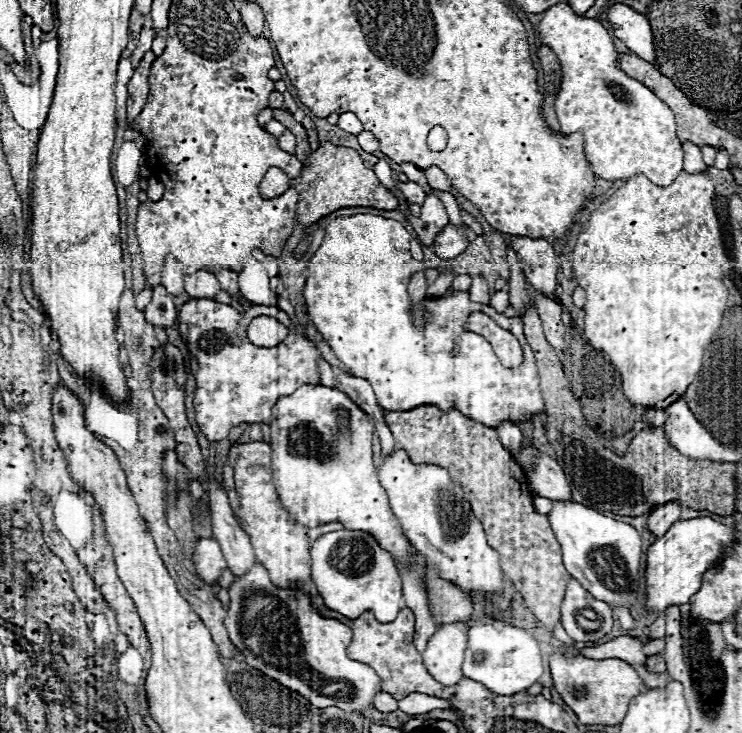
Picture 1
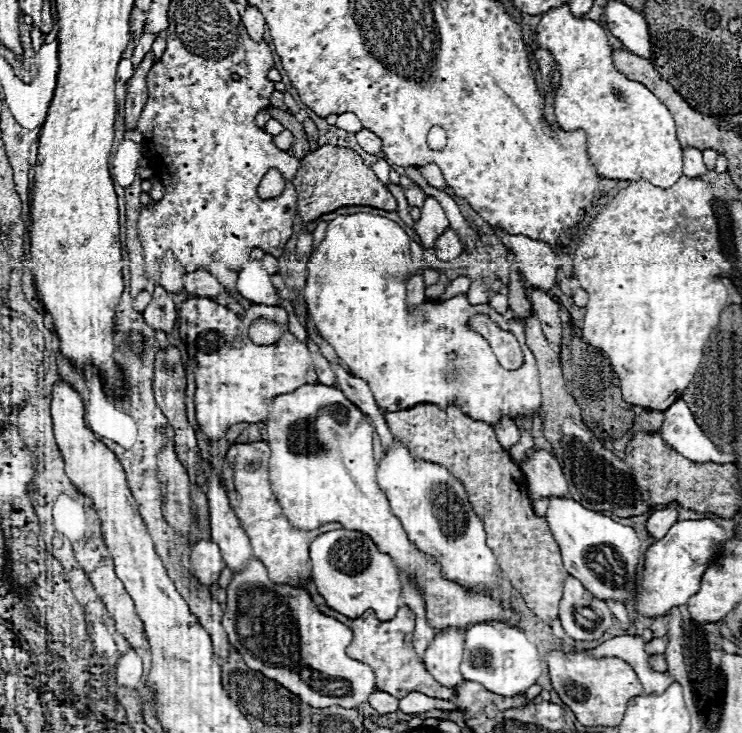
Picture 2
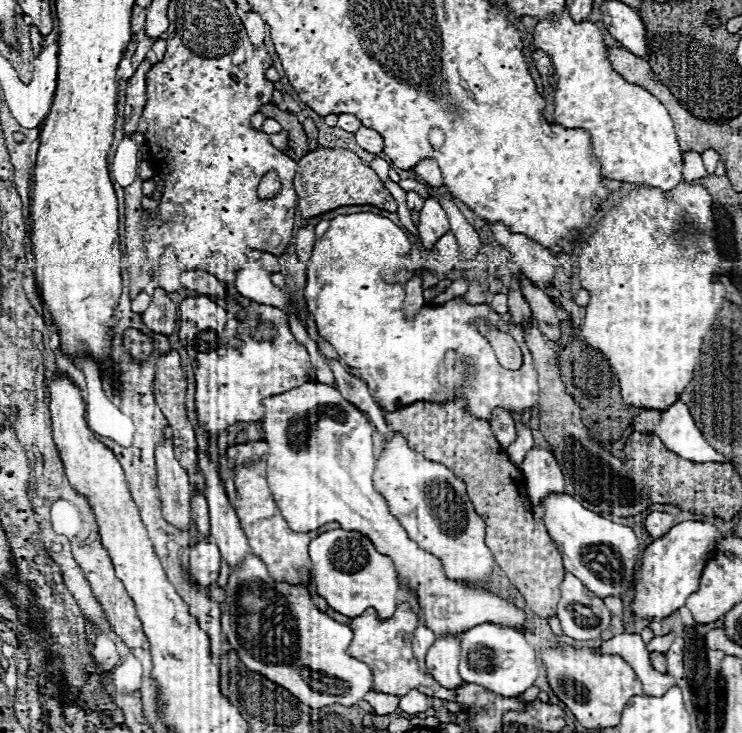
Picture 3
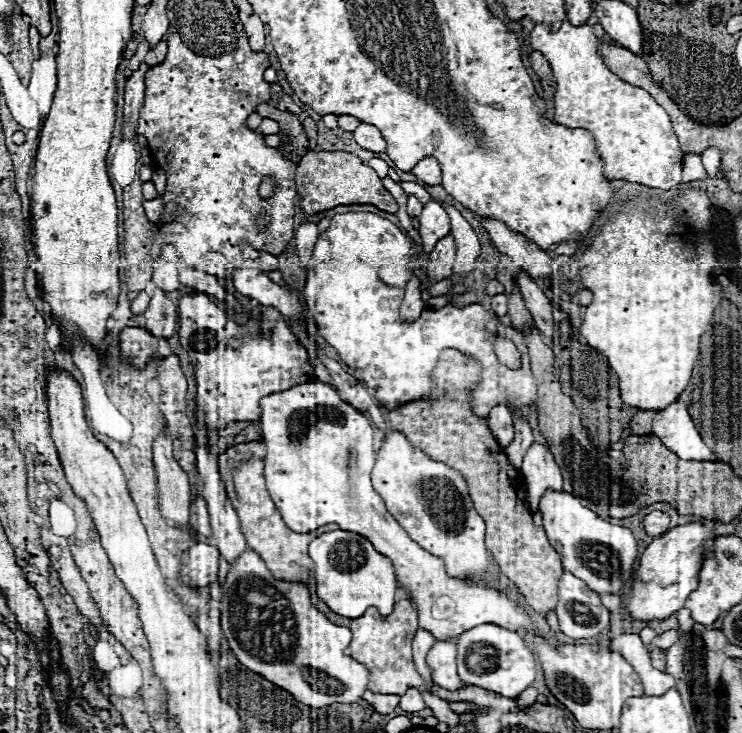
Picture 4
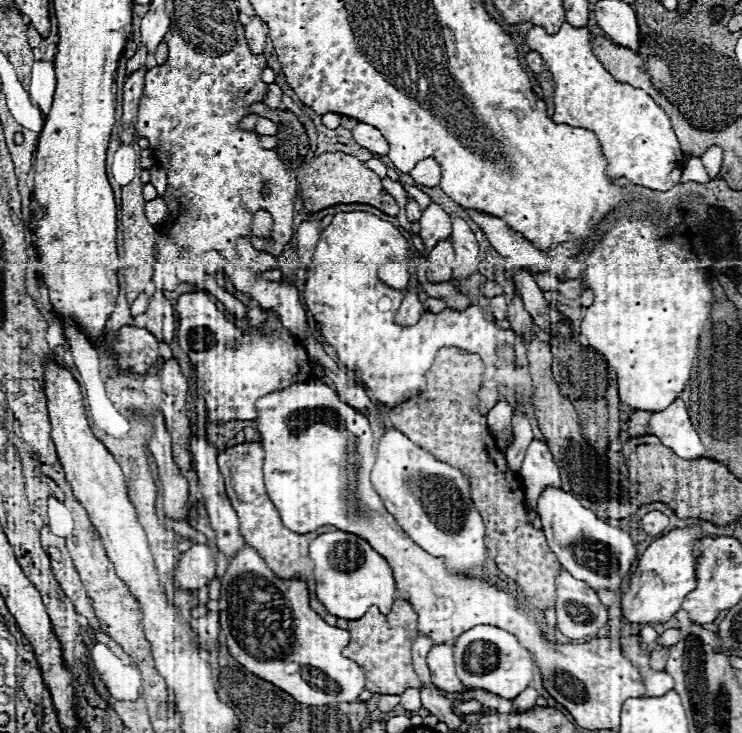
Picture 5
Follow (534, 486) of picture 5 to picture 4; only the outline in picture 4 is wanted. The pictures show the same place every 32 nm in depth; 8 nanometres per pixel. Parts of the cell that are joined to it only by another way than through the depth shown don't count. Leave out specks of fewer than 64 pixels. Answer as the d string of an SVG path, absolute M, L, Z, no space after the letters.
M534 442L526 452L522 462L522 476L526 482L526 494L532 508L538 506L538 500L544 492L548 490L562 492L560 468L554 462L554 456L550 454L550 450L542 444Z

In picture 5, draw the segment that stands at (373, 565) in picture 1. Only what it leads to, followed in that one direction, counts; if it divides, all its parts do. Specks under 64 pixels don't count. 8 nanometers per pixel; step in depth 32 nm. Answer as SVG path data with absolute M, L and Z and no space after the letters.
M342 530L320 534L310 544L310 556L314 560L316 596L328 612L348 620L364 616L370 606L378 606L382 614L390 612L396 594L392 568L364 538Z

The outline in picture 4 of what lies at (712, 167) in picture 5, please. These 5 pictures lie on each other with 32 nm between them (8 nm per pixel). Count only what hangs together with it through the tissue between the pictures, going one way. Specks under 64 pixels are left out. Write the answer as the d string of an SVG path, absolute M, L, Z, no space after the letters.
M708 148L702 152L702 162L704 162L704 168L708 170L710 176L716 174L718 166L720 166L720 150L718 148Z

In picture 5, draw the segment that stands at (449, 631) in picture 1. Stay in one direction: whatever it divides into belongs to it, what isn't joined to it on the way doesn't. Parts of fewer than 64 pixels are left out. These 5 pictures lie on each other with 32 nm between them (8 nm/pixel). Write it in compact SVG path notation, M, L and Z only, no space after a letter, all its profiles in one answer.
M436 644L428 652L428 666L432 672L432 684L446 692L460 692L464 684L460 684L454 666L454 644Z

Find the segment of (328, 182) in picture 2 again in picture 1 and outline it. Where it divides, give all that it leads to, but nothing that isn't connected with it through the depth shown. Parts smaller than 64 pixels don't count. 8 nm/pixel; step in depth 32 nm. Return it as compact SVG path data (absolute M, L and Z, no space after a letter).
M320 144L318 150L312 152L312 156L308 158L308 164L302 168L300 178L292 180L292 184L300 194L296 214L302 228L316 224L320 218L340 208L352 208L352 206L378 208L378 210L398 208L398 198L378 182L376 174L370 168L364 166L358 152L344 146Z

